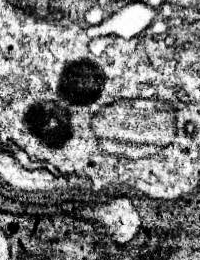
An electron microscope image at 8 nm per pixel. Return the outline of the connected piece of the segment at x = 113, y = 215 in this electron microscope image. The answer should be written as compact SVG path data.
M125 196L115 198L101 206L85 205L87 216L93 214L93 210L95 210L95 220L105 225L103 226L105 234L111 236L117 244L127 244L137 236L141 228L140 215L131 204L131 200Z

